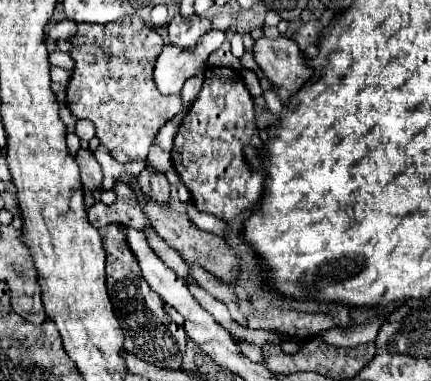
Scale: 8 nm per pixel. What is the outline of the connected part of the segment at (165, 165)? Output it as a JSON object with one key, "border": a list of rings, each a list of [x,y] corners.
{"border":[[[153,145],[151,151],[149,151],[149,155],[147,155],[147,165],[153,167],[157,173],[165,175],[171,169],[171,155]]]}

